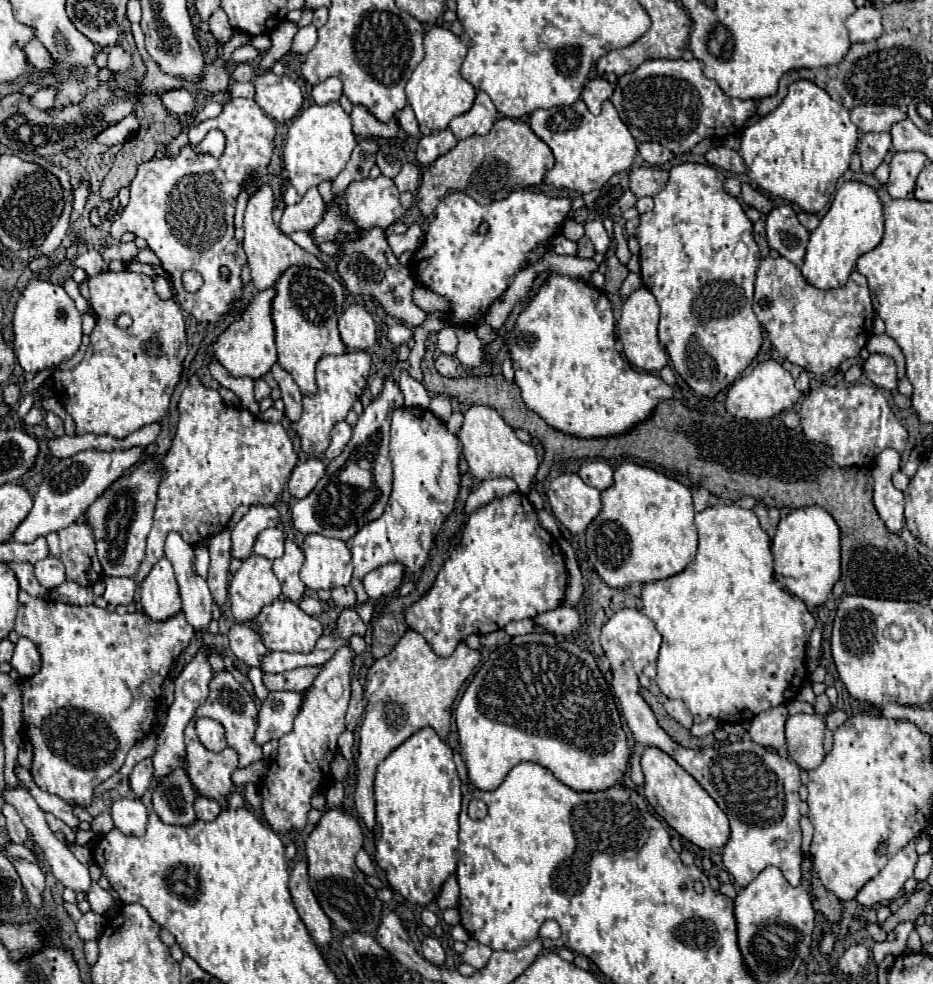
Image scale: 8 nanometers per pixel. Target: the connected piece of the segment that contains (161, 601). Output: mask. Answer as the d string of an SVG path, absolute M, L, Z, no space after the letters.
M162 557L140 585L140 603L154 621L164 621L182 609L172 563Z

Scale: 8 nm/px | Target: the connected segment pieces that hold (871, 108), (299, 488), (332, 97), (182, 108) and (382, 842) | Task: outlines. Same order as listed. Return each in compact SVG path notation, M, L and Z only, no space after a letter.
M860 105L850 109L850 119L862 133L890 131L890 127L904 117L904 111L890 105Z
M312 457L304 463L298 463L288 481L290 495L294 499L304 499L316 487L316 483L322 479L322 475L324 475L324 461Z
M328 77L326 81L318 83L312 87L312 99L318 105L326 105L330 101L338 101L338 97L342 95L342 83L338 77Z
M174 89L164 93L162 103L176 115L192 115L196 109L196 97L186 89Z
M432 727L418 729L378 765L374 779L374 797L375 861L378 867L384 871L388 885L398 891L406 901L416 905L432 903L458 865L458 815L462 793L450 745L446 745Z

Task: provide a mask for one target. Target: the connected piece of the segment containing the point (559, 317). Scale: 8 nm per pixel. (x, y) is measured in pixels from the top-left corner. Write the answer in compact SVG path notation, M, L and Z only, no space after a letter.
M548 273L544 287L538 289L538 293L518 315L514 329L506 339L506 347L516 371L514 381L522 391L526 407L538 413L550 427L568 435L610 437L626 433L636 423L648 419L660 401L672 399L672 387L666 385L658 375L644 371L636 373L630 363L624 361L620 353L616 353L610 301L604 291L582 279Z

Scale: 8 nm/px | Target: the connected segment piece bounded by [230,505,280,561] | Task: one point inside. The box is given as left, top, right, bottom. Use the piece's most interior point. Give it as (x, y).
(259, 517)

